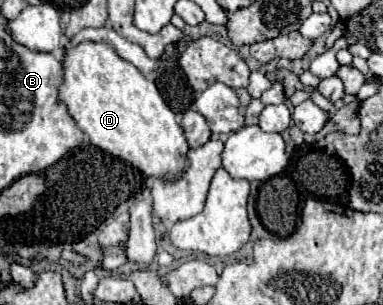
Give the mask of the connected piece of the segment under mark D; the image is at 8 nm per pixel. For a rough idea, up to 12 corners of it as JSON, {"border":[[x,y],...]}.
{"border":[[104,43],[66,51],[60,101],[92,145],[178,181],[188,141]]}

